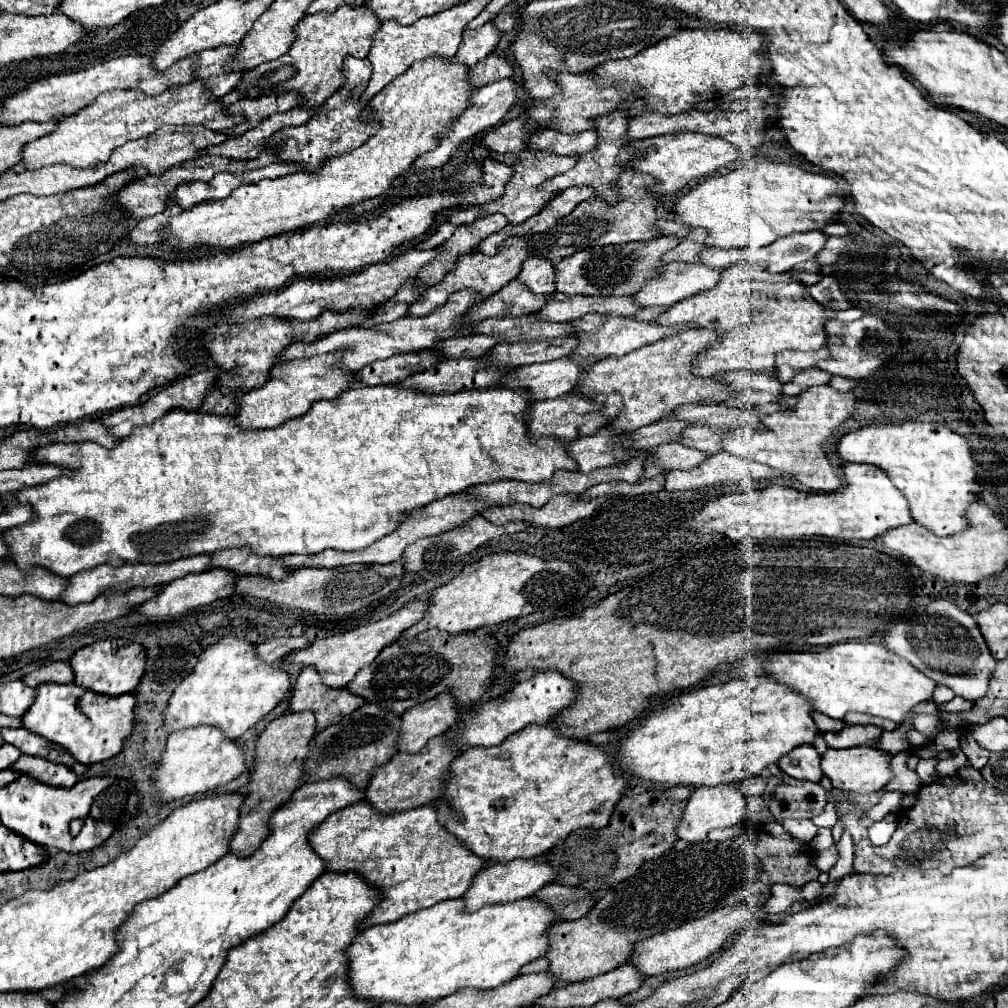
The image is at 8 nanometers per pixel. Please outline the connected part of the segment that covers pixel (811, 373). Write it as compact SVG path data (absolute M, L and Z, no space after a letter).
M808 368L808 370L798 372L790 382L796 384L796 386L800 386L800 390L806 390L806 388L810 388L810 386L828 384L830 378L832 378L832 376L830 376L828 372L822 372L822 370L818 370L818 368Z

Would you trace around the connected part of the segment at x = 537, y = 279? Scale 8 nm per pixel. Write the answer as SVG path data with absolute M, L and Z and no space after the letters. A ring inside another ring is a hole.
M526 258L522 262L522 270L518 274L518 282L526 284L534 294L552 294L554 288L554 266L550 260L542 258Z

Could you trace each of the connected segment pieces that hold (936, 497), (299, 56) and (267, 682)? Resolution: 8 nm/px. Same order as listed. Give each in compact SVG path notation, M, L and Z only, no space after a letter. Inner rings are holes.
M902 422L902 424L864 426L844 434L838 440L836 456L844 462L866 462L866 464L874 464L876 468L882 468L882 472L886 472L886 476L894 482L894 486L908 498L910 516L914 516L914 522L928 528L928 532L936 536L950 536L966 528L968 504L976 502L976 496L972 494L972 490L978 492L982 488L982 484L978 484L976 480L976 470L974 470L980 462L974 458L966 438L950 432L942 424Z
M340 6L336 12L320 12L314 16L304 16L296 26L296 40L288 48L284 56L280 56L274 62L264 62L256 66L254 70L246 70L242 74L242 80L234 90L238 90L244 98L258 98L258 96L270 96L280 92L298 92L306 102L300 104L300 108L310 110L322 106L330 94L340 88L344 76L342 76L342 60L346 56L354 58L366 58L372 36L378 30L380 22L368 10L366 6L350 8Z
M226 636L208 646L198 658L194 670L176 686L164 712L164 728L172 734L210 724L220 728L228 740L236 740L286 698L290 682L292 678L288 672L260 662L252 644Z

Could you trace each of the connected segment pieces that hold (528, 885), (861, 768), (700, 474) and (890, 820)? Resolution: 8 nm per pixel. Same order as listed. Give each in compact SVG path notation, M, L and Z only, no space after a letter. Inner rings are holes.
M532 858L532 860L514 860L508 864L488 864L484 866L472 880L468 892L462 896L464 910L466 912L476 912L486 904L506 904L506 902L516 902L522 898L528 898L532 892L554 880L556 872L546 864L544 858Z
M864 744L844 750L828 750L822 756L822 772L826 778L830 778L832 788L844 792L844 794L868 794L882 790L882 786L890 780L890 756L880 752L876 744Z
M718 452L714 456L708 456L702 464L694 466L692 470L670 470L664 474L666 484L664 490L690 490L690 488L702 488L702 486L716 486L724 482L742 482L752 484L758 478L770 478L774 476L774 470L760 466L752 460L742 460L736 456L730 456L726 452Z
M888 814L881 821L868 828L868 838L874 844L884 844L890 840L897 827L898 818L896 815Z

